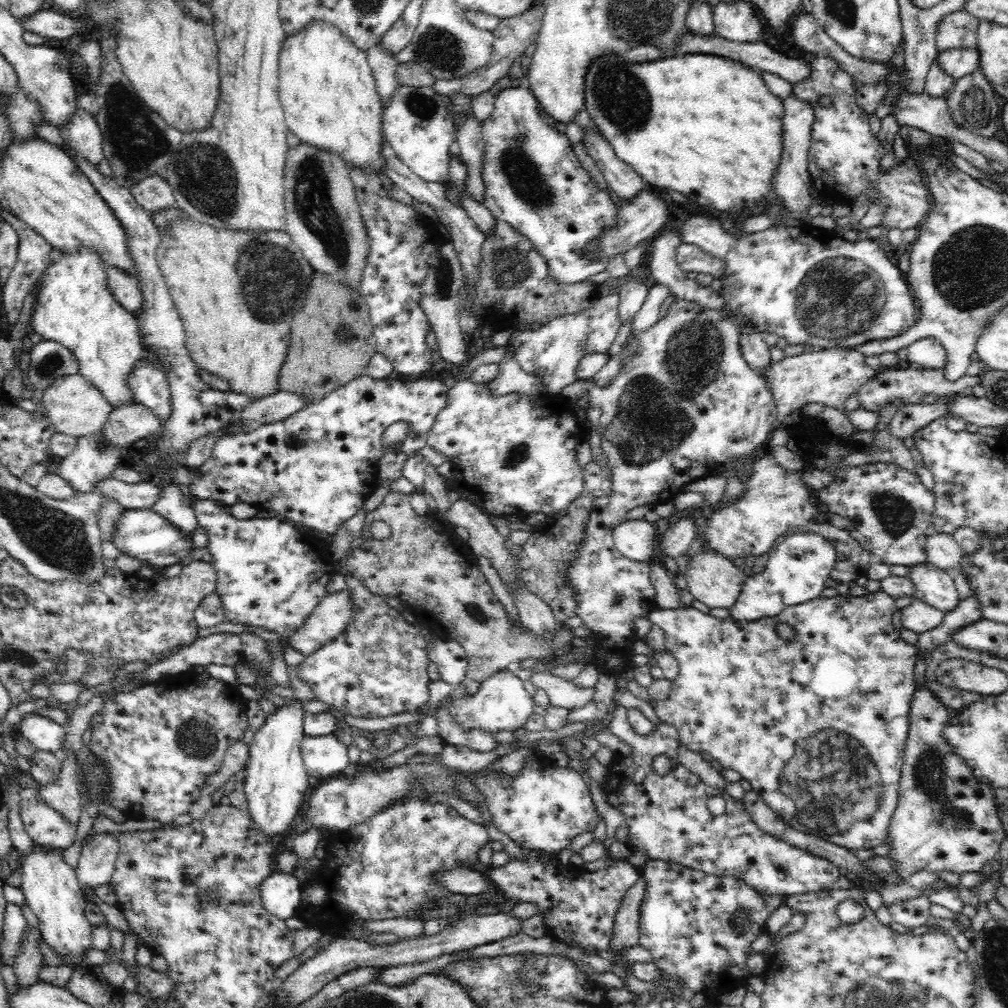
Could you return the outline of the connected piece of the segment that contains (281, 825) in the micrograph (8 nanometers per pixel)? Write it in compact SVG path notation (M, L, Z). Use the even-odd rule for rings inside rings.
M297 698L286 699L283 705L276 706L272 713L265 716L264 723L256 728L252 742L249 744L250 760L245 769L246 777L243 780L243 792L248 799L248 813L254 819L256 827L260 827L258 831L264 835L270 835L270 837L290 828L290 823L294 821L296 814L301 813L300 804L309 788L309 775L301 751L301 742L305 737L303 732L305 713L300 700Z

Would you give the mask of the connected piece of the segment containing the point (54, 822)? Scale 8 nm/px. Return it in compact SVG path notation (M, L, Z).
M29 772L17 776L20 792L20 816L30 839L42 847L71 847L76 840L77 825L63 818L62 813L44 805L40 790L42 785Z

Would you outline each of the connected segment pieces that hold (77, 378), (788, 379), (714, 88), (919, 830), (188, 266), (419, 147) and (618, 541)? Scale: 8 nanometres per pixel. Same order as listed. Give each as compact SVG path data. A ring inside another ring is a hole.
M79 372L55 377L46 390L39 393L44 414L55 427L56 433L74 437L99 432L109 420L114 408L104 395Z
M842 348L826 349L822 352L806 350L799 356L785 357L776 364L756 370L756 373L766 380L776 403L778 420L782 421L784 416L792 415L810 402L833 406L845 412L848 403L846 400L878 373L866 364L866 359L860 352Z
M604 52L598 58L594 58L588 64L588 70L584 74L584 102L585 110L591 122L602 139L610 143L616 157L620 161L630 165L642 180L654 184L660 188L676 190L688 198L694 198L700 206L712 206L720 212L740 212L742 216L758 216L764 210L756 208L756 202L764 202L764 196L772 194L772 174L776 174L776 164L780 160L782 152L782 110L783 101L770 93L766 84L762 81L759 71L748 67L742 62L711 54L685 54L662 58L664 62L624 62L620 52Z
M926 681L922 684L914 682L908 710L908 738L904 746L899 802L892 815L887 842L892 848L889 857L898 864L896 874L905 881L911 874L921 870L933 873L948 870L956 874L978 872L998 854L1007 836L998 817L994 789L988 782L980 782L974 777L973 770L957 753L956 746L944 738L944 727L949 725L952 717L949 708L927 687Z
M180 213L180 218L172 218L172 222L168 222L168 226L164 228L161 237L162 242L156 247L155 257L162 277L166 282L166 287L184 324L186 349L188 349L188 353L194 359L196 366L227 380L231 390L234 392L243 392L244 394L249 394L252 398L262 398L262 396L266 397L274 394L277 391L276 388L279 388L278 372L280 372L280 366L284 363L284 358L288 353L289 323L292 321L292 316L298 313L298 310L301 310L305 304L308 297L307 293L310 291L310 274L314 270L306 258L304 258L300 247L292 240L292 237L286 230L258 230L258 232L253 230L218 230L208 223L200 222L195 218L184 215L184 213ZM262 312L264 312L264 322L258 322Z
M400 85L383 108L381 126L396 156L414 174L426 182L448 182L448 163L453 156L449 148L455 140L455 126L444 97L436 94L432 86L412 88Z
M644 518L624 519L613 530L613 542L625 558L644 564L653 562L658 545L656 523Z

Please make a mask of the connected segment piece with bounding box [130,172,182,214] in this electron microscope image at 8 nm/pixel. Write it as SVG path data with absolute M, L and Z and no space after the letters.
M158 172L141 180L130 191L138 204L141 204L142 208L151 214L166 209L176 209L178 212L182 212L174 200L173 187Z

